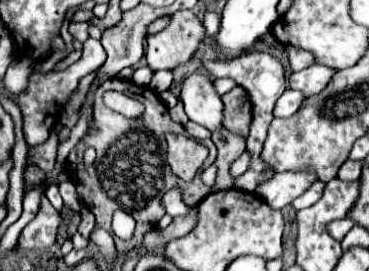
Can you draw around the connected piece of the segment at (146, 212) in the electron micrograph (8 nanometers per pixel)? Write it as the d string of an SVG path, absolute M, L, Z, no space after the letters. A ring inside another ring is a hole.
M112 78L112 80L104 82L96 92L94 128L96 128L96 132L86 132L86 136L74 148L74 150L84 150L86 146L94 146L96 148L94 166L90 170L86 170L84 166L76 166L75 168L75 164L70 164L70 168L78 174L76 190L82 198L82 202L94 212L98 226L112 230L112 214L120 208L128 210L136 218L134 240L116 242L118 250L126 252L132 248L140 248L142 234L150 228L156 228L158 220L164 216L164 210L160 206L160 198L166 190L170 190L170 186L182 186L184 198L188 200L190 206L198 204L202 198L208 196L210 188L204 182L202 182L202 186L194 186L194 182L184 182L168 166L168 162L166 162L168 144L166 144L164 134L184 132L184 128L170 120L166 106L162 106L162 100L150 88L136 86L136 84L132 86L130 80L122 80L122 78L120 80ZM106 90L120 90L122 94L138 96L138 100L146 106L144 114L136 120L126 118L122 114L116 114L102 100L102 94Z

